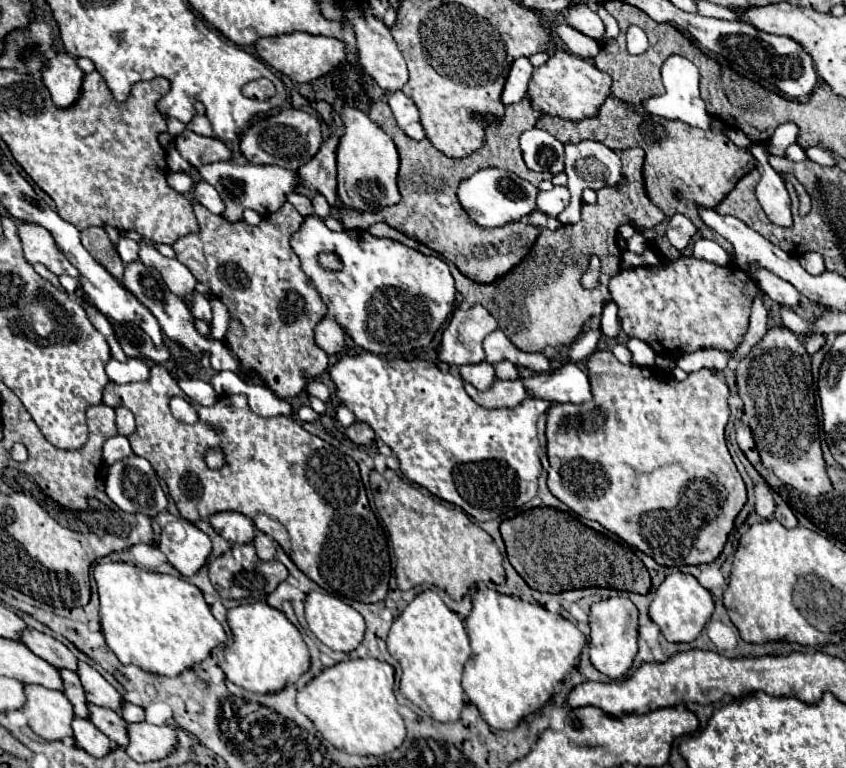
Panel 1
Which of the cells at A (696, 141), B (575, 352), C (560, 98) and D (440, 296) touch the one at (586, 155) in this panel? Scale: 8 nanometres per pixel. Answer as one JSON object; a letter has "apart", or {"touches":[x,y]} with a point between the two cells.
{"A":{"touches":[597,142]},"B":"apart","C":"apart","D":"apart"}

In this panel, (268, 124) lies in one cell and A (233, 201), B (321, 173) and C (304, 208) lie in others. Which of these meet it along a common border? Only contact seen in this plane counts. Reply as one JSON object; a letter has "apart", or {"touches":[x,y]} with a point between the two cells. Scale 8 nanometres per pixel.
{"A":{"touches":[272,165]},"B":{"touches":[312,156]},"C":"apart"}

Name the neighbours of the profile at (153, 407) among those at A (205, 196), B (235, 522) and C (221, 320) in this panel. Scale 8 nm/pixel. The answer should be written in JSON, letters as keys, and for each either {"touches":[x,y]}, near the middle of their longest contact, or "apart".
{"A":"apart","B":{"touches":[237,512]},"C":"apart"}

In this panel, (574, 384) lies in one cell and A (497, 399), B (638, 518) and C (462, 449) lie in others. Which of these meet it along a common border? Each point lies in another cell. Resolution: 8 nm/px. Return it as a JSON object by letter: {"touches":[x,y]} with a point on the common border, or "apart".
{"A":{"touches":[524,387]},"B":{"touches":[580,402]},"C":{"touches":[540,400]}}

